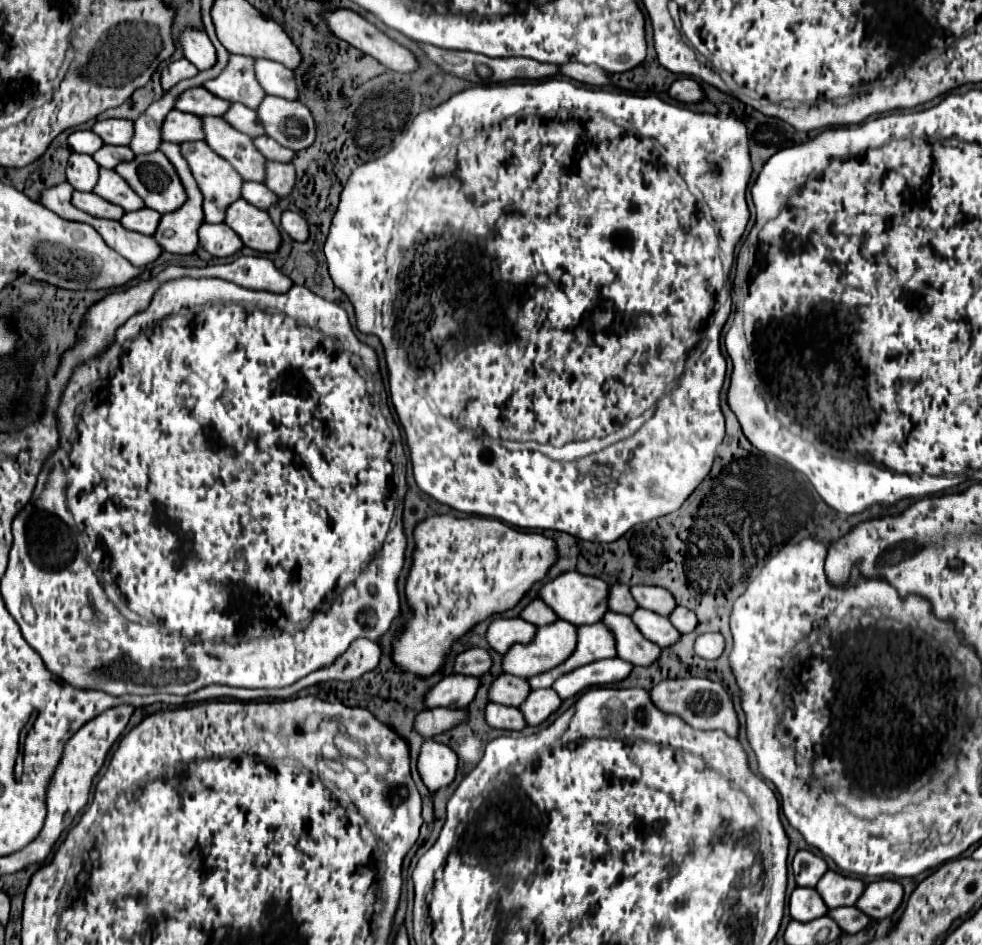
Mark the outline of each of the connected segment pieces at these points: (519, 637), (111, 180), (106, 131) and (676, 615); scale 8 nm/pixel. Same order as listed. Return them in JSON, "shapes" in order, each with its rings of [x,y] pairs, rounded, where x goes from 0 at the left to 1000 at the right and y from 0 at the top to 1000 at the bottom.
{"shapes":[[[[505,654],[499,658],[495,667],[495,677],[501,688],[505,688],[507,692],[513,692],[517,684],[525,679],[536,679],[538,675],[542,675],[544,667],[546,662],[534,658],[532,654]]],[[[102,178],[102,186],[100,186],[98,199],[94,203],[114,216],[124,218],[128,224],[134,224],[134,222],[141,222],[147,218],[143,207],[122,186],[118,186],[116,180]]],[[[100,127],[94,133],[94,140],[98,140],[106,148],[106,152],[130,154],[134,146],[134,129],[132,127]]],[[[688,641],[688,646],[684,646],[680,650],[680,656],[684,658],[684,662],[692,669],[692,671],[701,671],[707,667],[709,662],[709,650],[701,643],[695,643],[695,641]]]]}

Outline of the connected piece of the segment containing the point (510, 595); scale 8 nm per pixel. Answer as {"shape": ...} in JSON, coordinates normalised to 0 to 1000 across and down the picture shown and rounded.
{"shape":[[[440,546],[422,561],[424,584],[413,616],[422,654],[401,677],[401,701],[428,715],[450,707],[460,679],[499,650],[523,643],[566,593],[564,571],[499,548]]]}

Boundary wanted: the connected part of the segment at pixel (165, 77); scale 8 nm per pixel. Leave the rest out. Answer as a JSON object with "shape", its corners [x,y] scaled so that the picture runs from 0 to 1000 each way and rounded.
{"shape":[[[183,61],[183,63],[177,63],[177,66],[173,66],[171,70],[165,72],[163,87],[165,87],[165,93],[171,95],[175,89],[179,89],[187,83],[200,80],[200,78],[202,78],[202,72],[196,66],[191,66],[189,61]]]}

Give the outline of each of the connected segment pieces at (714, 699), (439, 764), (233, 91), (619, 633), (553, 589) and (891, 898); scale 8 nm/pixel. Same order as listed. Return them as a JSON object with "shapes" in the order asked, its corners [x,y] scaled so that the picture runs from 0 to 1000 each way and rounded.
{"shapes":[[[[688,717],[674,720],[662,730],[664,743],[678,756],[692,758],[701,768],[709,772],[737,772],[741,779],[752,777],[752,758],[739,730],[721,717]]],[[[432,783],[426,800],[426,817],[432,830],[444,838],[448,832],[454,832],[464,821],[464,798],[448,785]]],[[[234,57],[232,68],[224,80],[210,85],[208,93],[226,106],[246,108],[253,114],[261,114],[265,110],[265,104],[271,102],[269,95],[265,95],[261,80],[257,78],[257,63],[242,57]]],[[[619,646],[613,654],[613,660],[623,669],[629,694],[640,698],[642,703],[660,705],[672,694],[672,684],[660,679],[637,650]]],[[[574,605],[562,616],[554,618],[548,626],[550,635],[560,641],[570,656],[576,656],[585,662],[595,662],[595,660],[607,660],[611,658],[611,650],[619,646],[619,618],[615,618],[611,612],[605,610],[595,610],[591,605]]],[[[894,931],[882,938],[872,954],[872,961],[886,969],[888,974],[906,969],[919,954],[919,938],[910,931]]]]}

